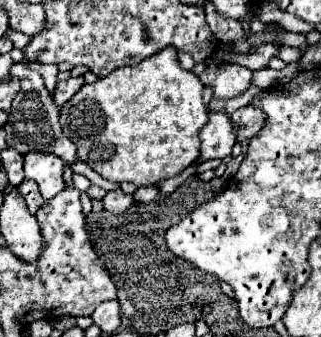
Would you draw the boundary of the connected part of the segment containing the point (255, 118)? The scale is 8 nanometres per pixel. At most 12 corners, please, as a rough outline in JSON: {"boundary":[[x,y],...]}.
{"boundary":[[250,105],[238,109],[232,121],[236,143],[244,151],[262,129],[264,115]]}

